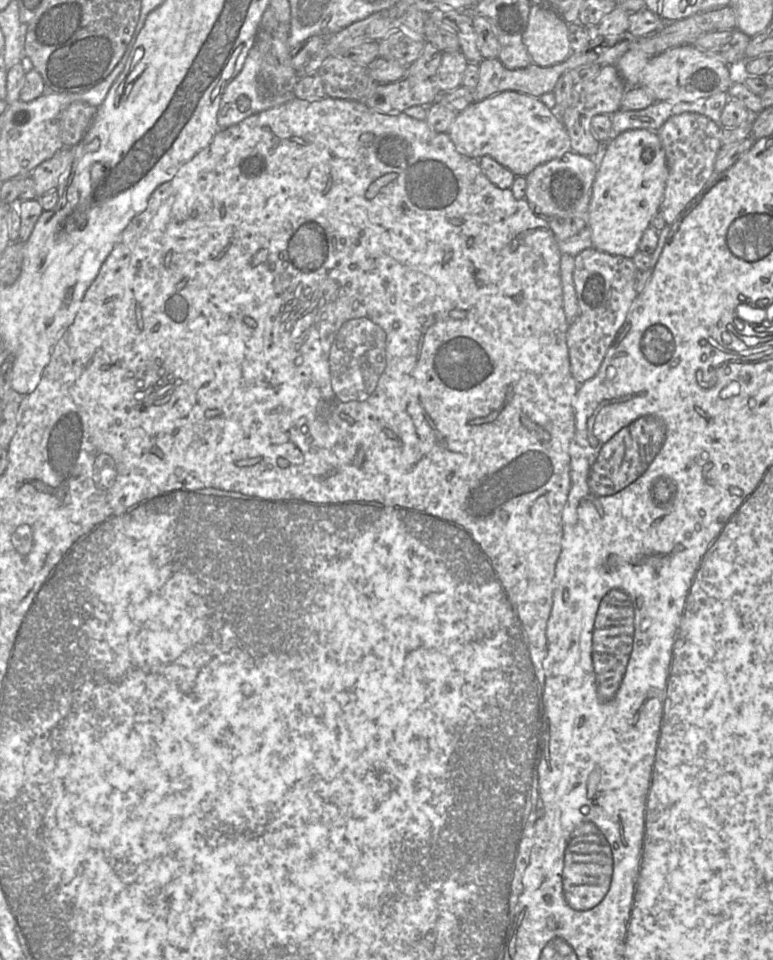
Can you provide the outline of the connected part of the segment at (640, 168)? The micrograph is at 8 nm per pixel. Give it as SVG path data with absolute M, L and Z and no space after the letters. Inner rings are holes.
M628 130L614 137L607 144L592 188L587 218L592 248L631 259L638 252L643 233L659 212L666 179L666 157L657 131Z

